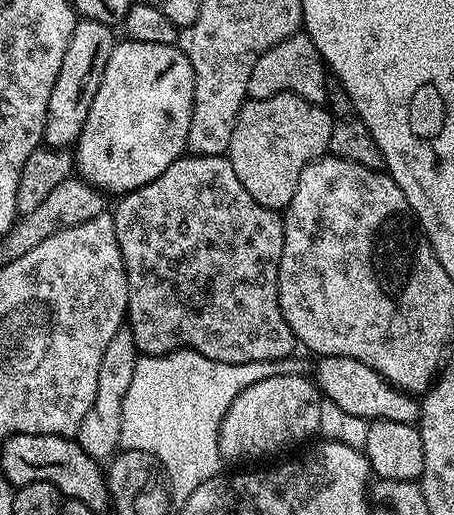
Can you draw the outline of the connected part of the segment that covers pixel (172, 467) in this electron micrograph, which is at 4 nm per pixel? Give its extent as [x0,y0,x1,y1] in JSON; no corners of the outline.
[120,351,274,497]

